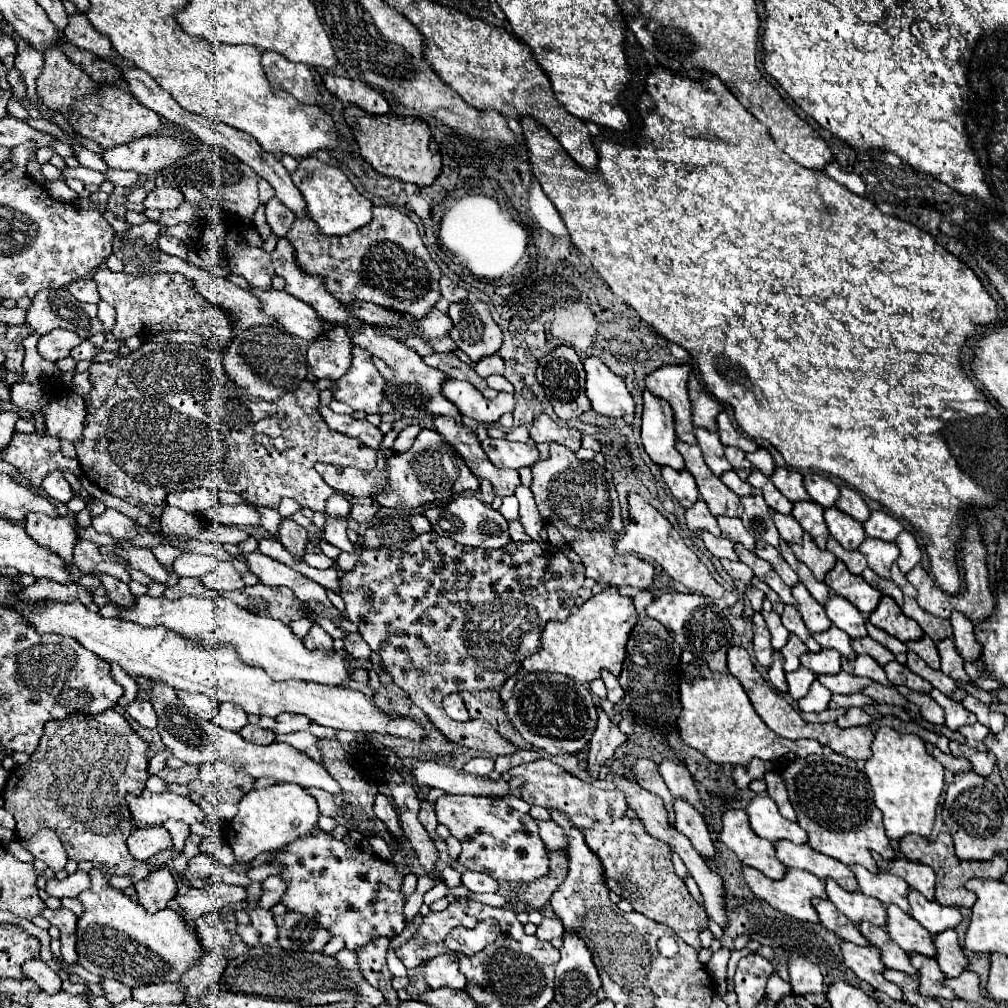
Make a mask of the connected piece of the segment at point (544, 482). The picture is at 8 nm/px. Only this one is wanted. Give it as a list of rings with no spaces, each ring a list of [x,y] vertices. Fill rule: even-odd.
[[[551,442],[549,458],[535,462],[531,472],[531,492],[539,514],[547,524],[555,526],[563,534],[565,542],[581,556],[589,578],[601,586],[635,586],[639,590],[647,590],[651,586],[655,574],[653,564],[633,554],[623,554],[615,546],[619,532],[623,530],[623,518],[611,472],[605,466],[595,460],[579,460],[569,448]]]

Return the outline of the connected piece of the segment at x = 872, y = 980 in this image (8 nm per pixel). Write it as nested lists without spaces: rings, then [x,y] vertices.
[[[843,940],[839,944],[839,948],[841,948],[841,954],[843,954],[845,966],[851,968],[857,974],[857,978],[869,982],[873,988],[889,994],[895,1000],[903,998],[901,990],[895,984],[891,984],[889,980],[883,978],[885,964],[881,962],[879,950],[875,946],[857,946],[857,944]]]

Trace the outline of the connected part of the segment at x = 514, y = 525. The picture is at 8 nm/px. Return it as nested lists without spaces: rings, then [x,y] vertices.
[[[509,520],[509,534],[511,534],[511,540],[529,540],[527,532],[523,530],[523,524],[521,520]]]

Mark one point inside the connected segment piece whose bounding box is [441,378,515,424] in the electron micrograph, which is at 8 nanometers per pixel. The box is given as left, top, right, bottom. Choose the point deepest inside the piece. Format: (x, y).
(471, 402)

